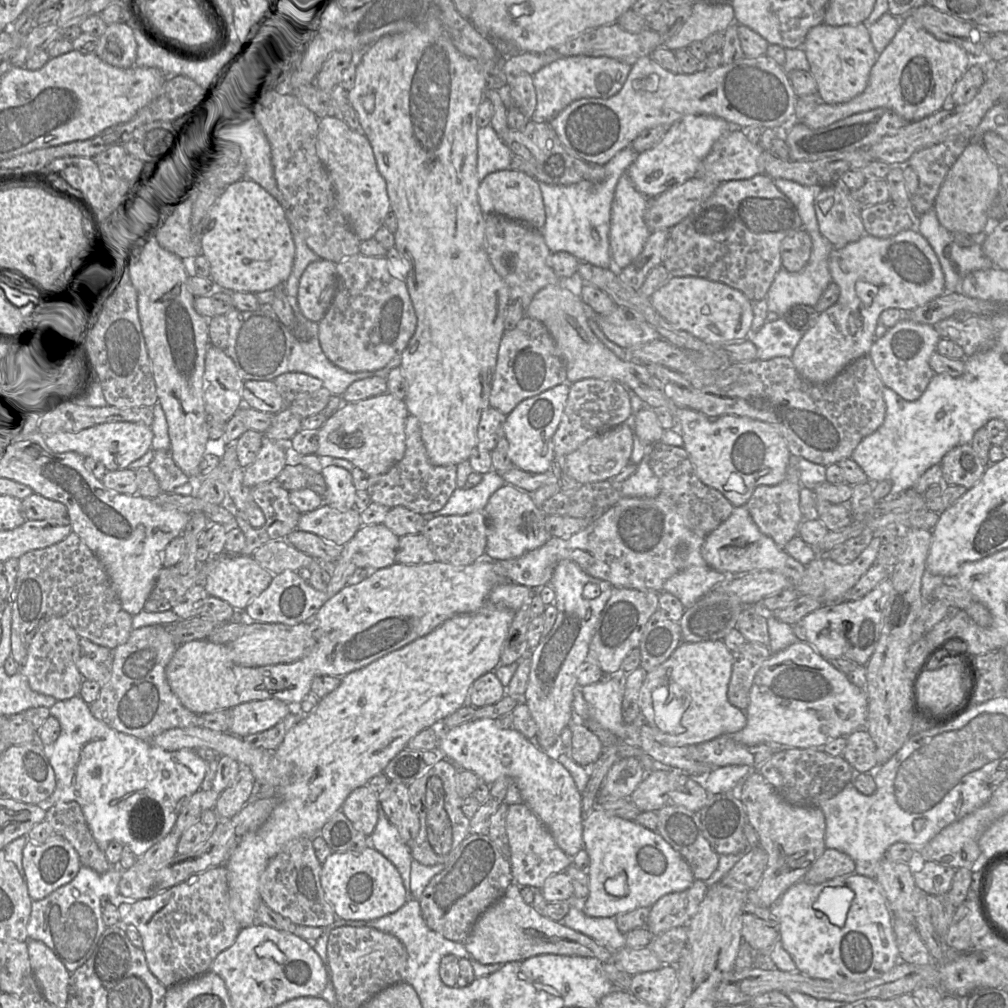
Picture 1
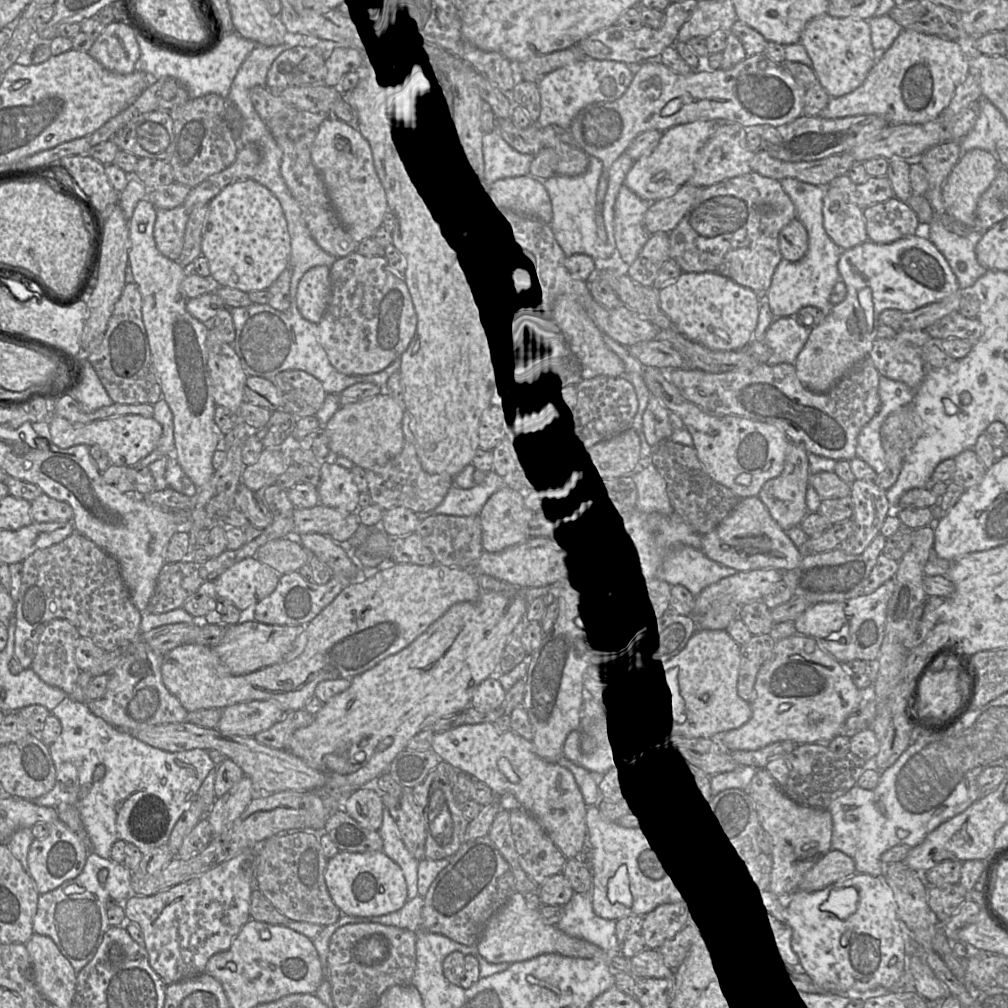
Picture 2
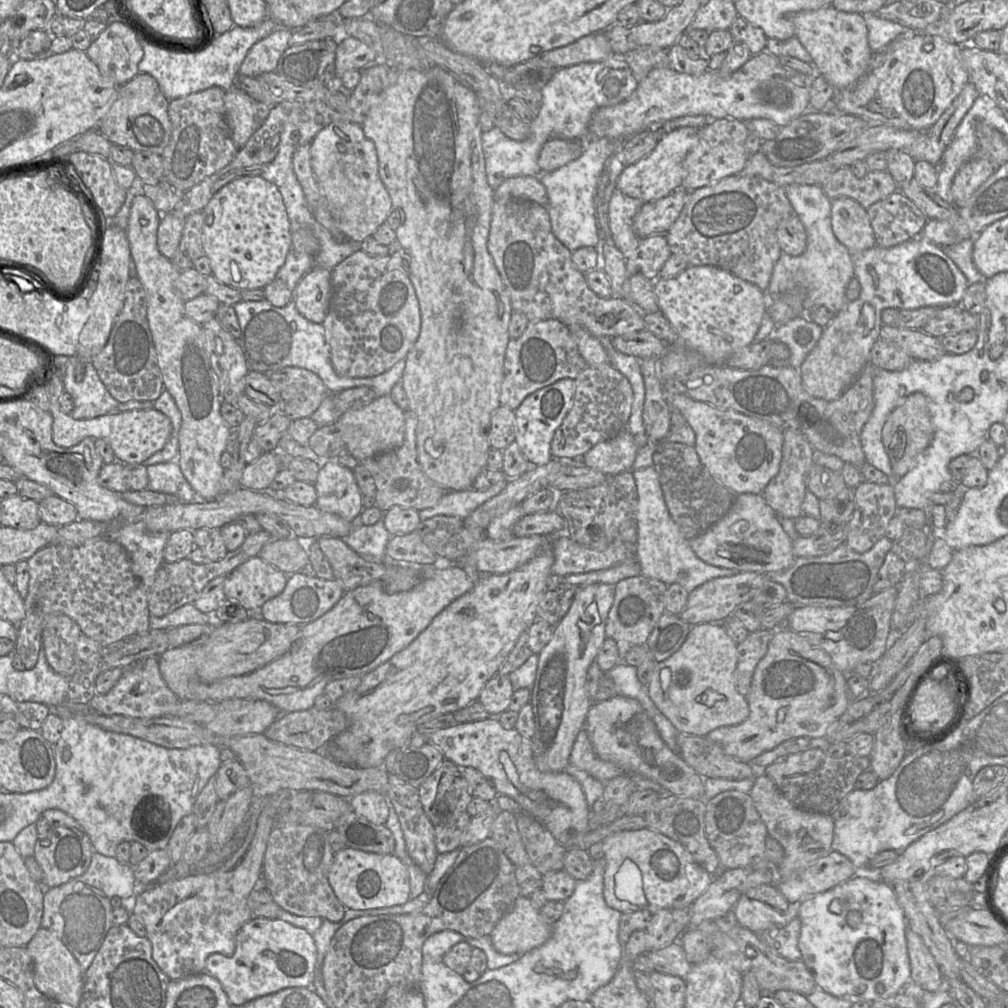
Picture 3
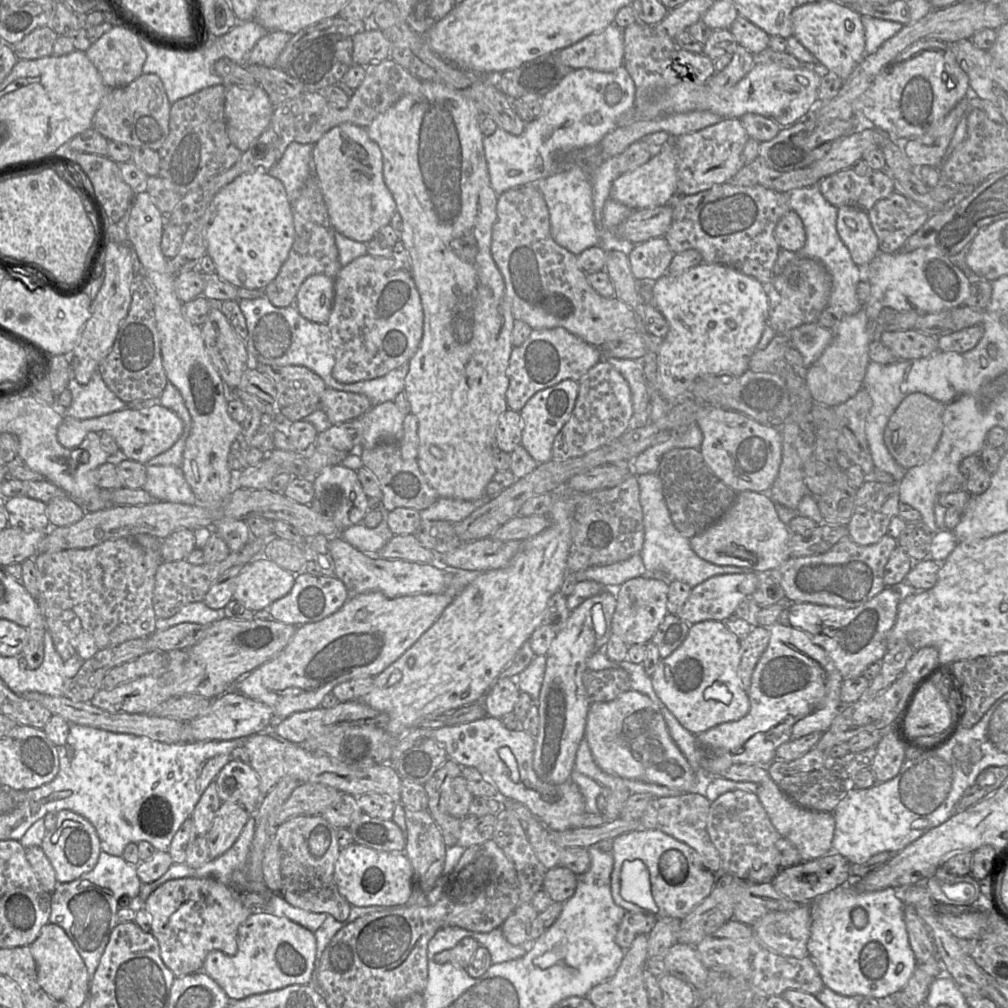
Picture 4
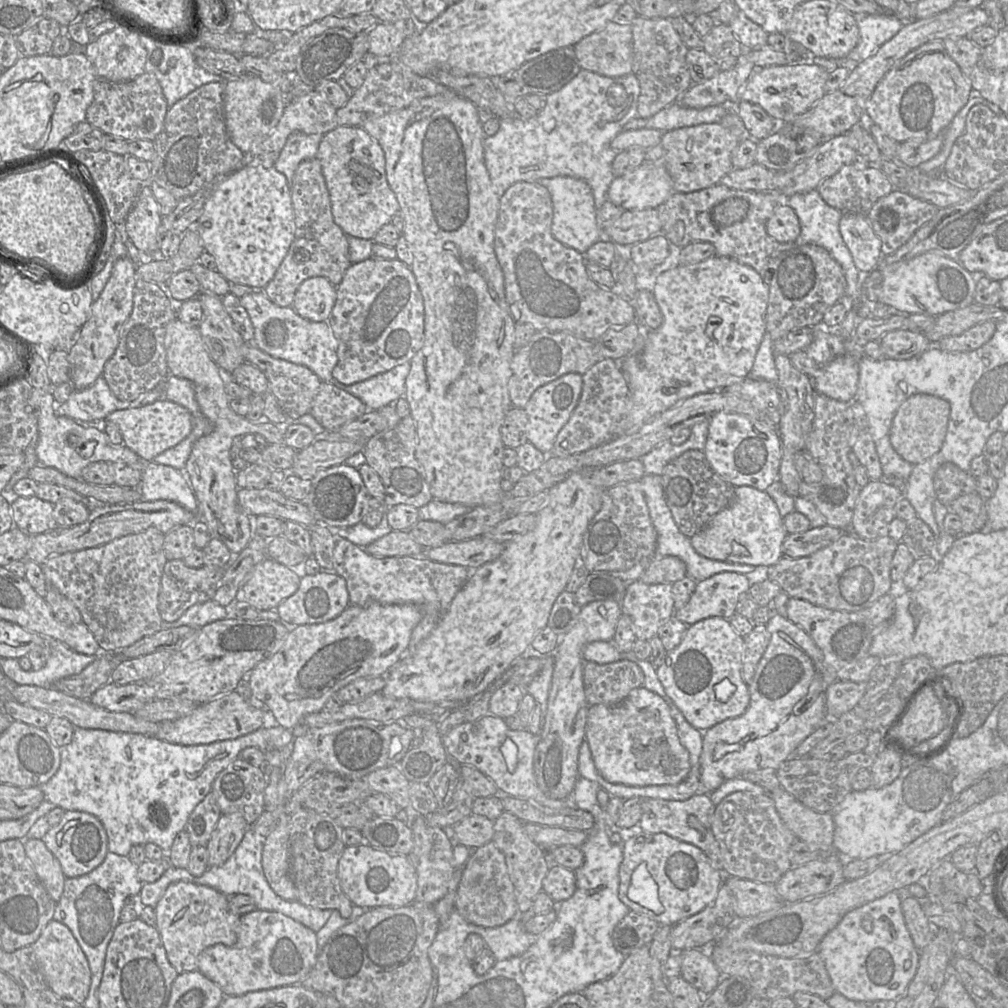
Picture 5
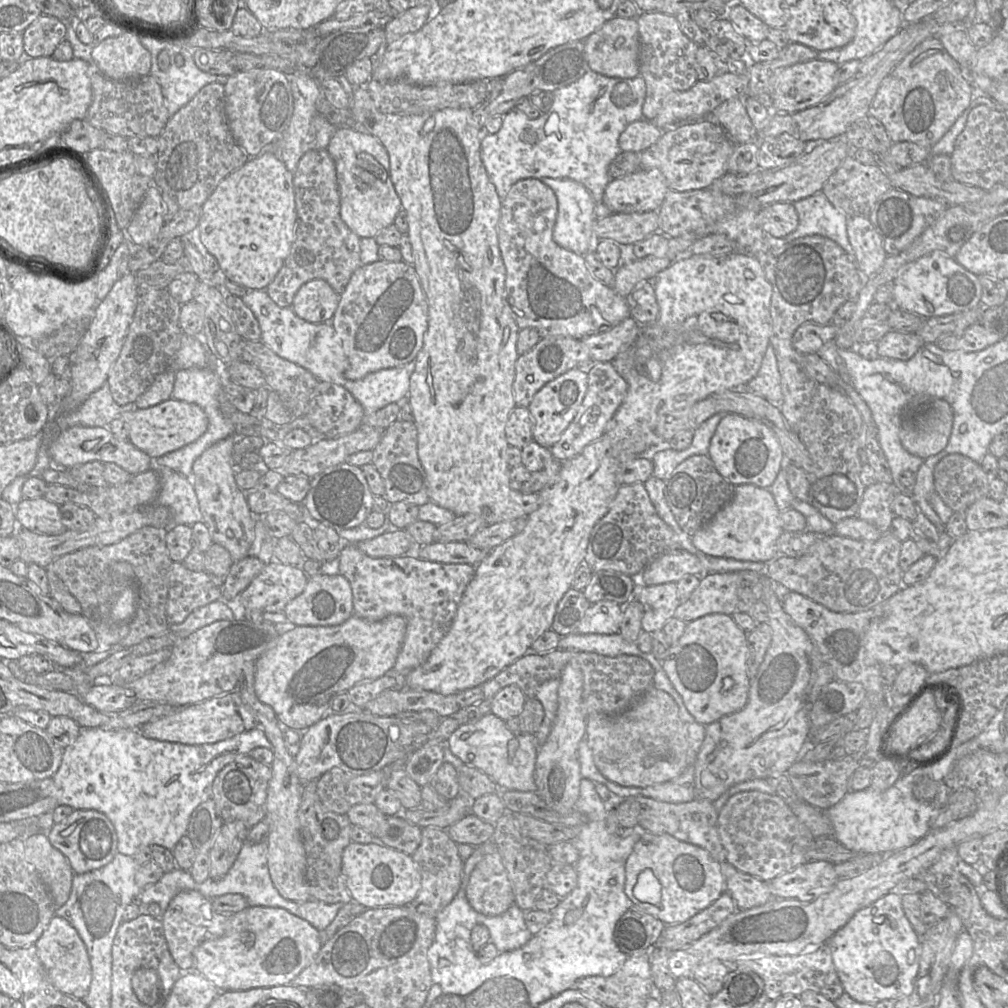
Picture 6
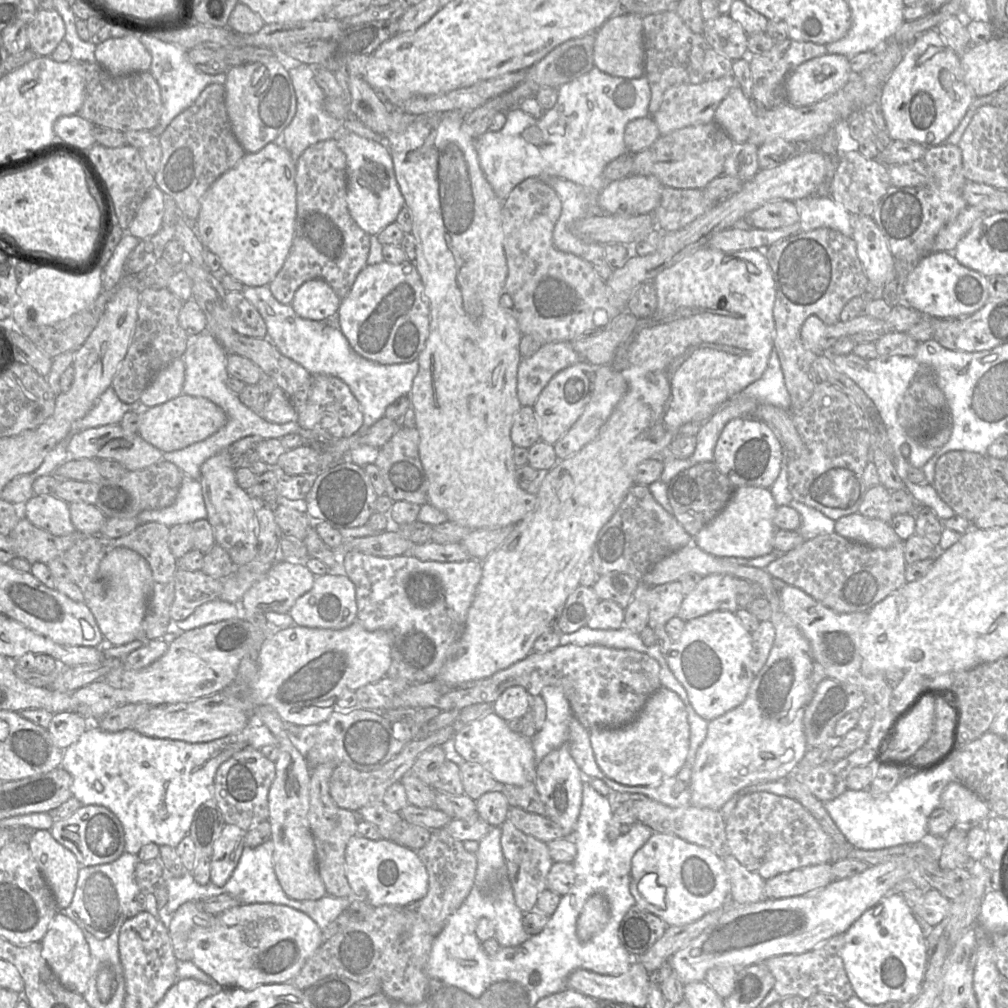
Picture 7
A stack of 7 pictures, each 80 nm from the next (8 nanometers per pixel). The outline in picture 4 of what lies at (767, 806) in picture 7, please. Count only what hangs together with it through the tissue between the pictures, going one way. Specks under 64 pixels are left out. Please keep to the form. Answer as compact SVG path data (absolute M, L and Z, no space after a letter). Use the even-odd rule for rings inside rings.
M731 790L720 795L710 804L706 830L721 856L722 873L732 874L749 883L768 883L781 870L779 865L779 852L775 847L776 841L781 836L772 825L756 793Z

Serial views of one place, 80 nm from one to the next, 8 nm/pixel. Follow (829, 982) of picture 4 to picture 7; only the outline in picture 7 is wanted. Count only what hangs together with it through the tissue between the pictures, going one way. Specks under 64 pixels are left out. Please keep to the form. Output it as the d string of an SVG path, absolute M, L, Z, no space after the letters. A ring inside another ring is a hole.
M889 893L875 906L866 910L844 933L845 943L840 950L847 977L854 995L865 1004L882 1006L886 1002L905 1003L920 989L928 965L927 929L906 904L900 893Z

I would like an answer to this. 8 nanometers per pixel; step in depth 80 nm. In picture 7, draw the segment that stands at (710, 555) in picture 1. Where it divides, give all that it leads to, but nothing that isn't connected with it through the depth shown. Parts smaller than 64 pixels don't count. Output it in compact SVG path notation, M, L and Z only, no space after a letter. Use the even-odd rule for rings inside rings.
M737 487L723 511L693 537L693 543L716 557L756 558L769 554L774 550L773 538L777 529L773 520L777 507L769 488Z

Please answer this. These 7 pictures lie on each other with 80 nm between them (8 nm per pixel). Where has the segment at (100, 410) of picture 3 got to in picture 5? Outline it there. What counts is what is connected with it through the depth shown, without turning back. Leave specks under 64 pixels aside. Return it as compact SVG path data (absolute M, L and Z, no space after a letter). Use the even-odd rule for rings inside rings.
M101 375L87 388L73 389L66 402L56 405L55 412L75 420L103 422L111 412L128 408L132 408L131 401L118 399Z

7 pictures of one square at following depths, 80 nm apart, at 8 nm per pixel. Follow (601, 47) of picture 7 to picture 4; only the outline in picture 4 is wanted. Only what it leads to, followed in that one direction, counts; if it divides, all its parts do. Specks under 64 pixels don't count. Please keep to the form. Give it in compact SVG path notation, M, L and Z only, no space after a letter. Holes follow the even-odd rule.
M610 24L604 30L561 49L559 56L572 70L588 68L599 72L612 72L624 62L623 30Z

